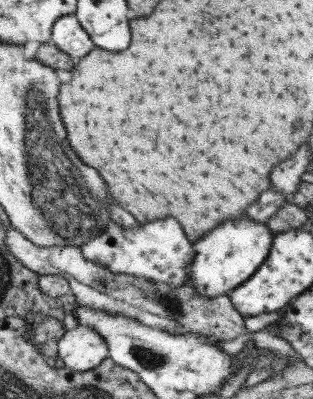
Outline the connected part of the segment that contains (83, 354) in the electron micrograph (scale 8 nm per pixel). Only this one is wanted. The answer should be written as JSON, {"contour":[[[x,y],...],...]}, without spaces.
{"contour":[[[70,326],[58,340],[58,354],[65,366],[73,371],[84,372],[98,366],[109,356],[104,337],[94,329]]]}

